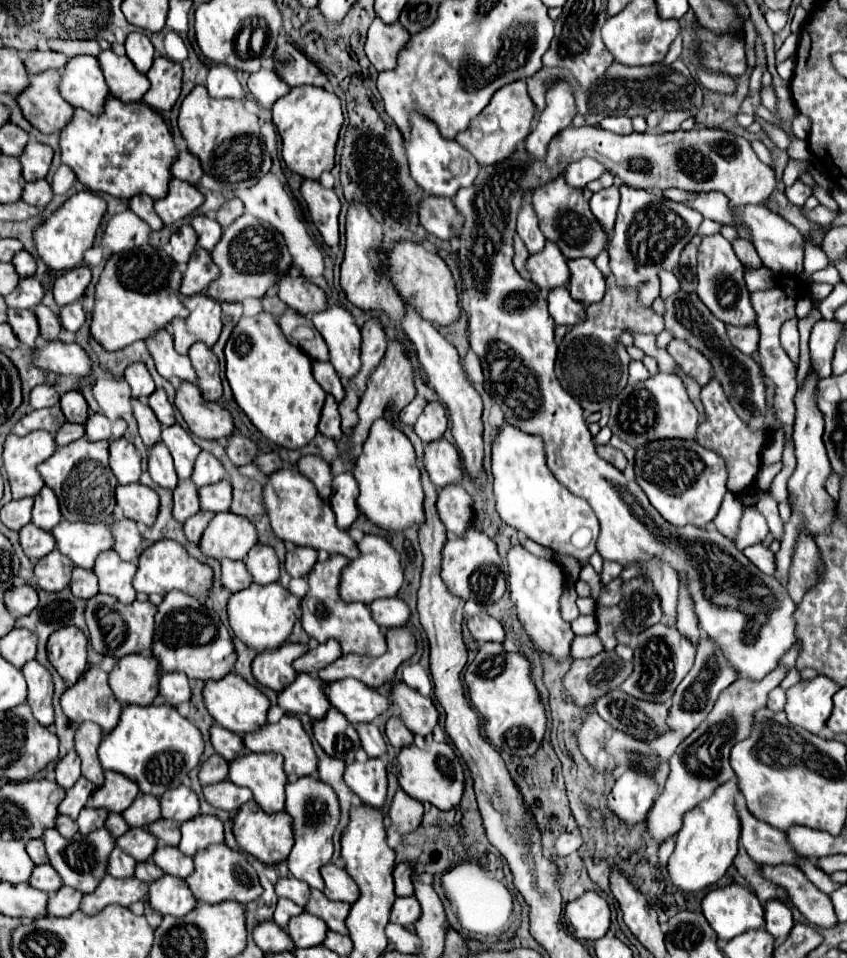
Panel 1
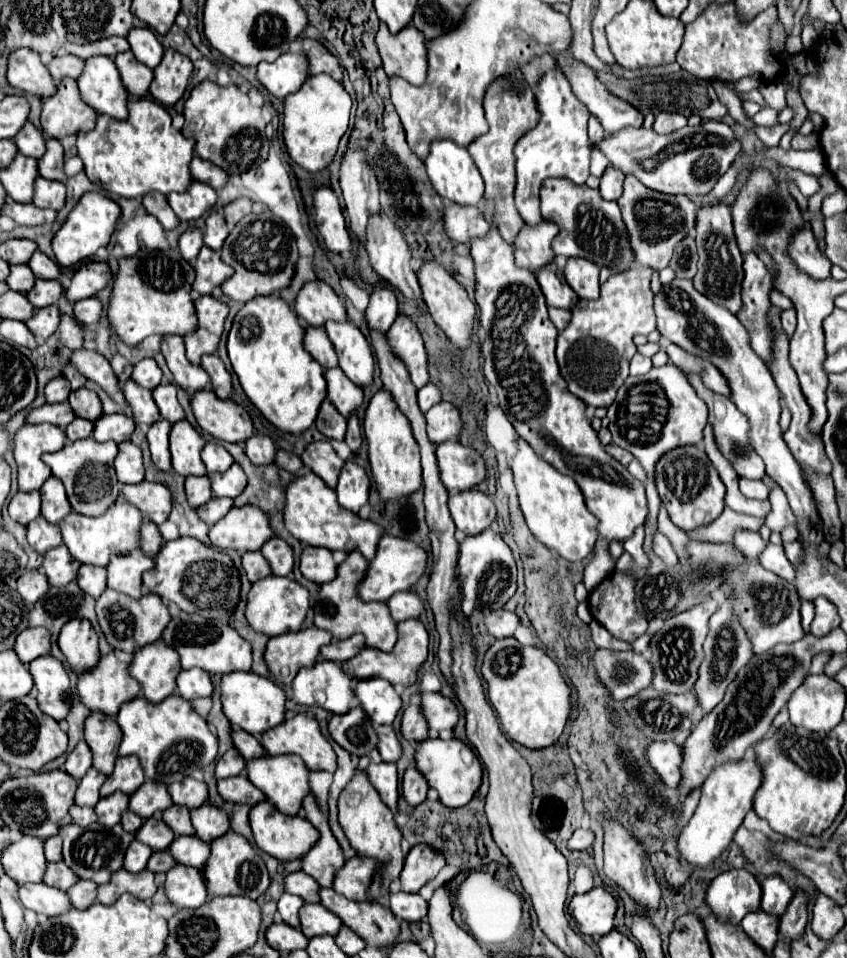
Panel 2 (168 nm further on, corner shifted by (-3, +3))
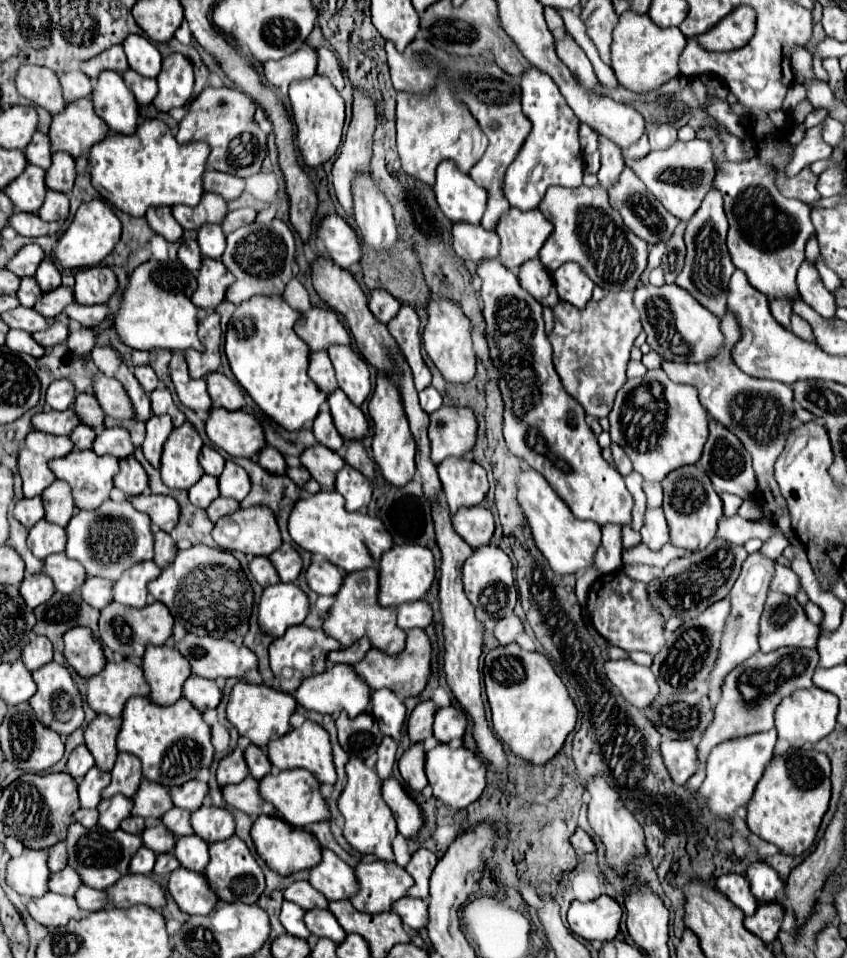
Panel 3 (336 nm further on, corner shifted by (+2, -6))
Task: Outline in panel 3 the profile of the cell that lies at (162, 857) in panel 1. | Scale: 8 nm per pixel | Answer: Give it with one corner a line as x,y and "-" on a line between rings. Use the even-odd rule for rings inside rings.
188,835
188,837
178,837
174,855
186,869
194,869
198,873
204,871
208,865
208,843
198,837
198,835

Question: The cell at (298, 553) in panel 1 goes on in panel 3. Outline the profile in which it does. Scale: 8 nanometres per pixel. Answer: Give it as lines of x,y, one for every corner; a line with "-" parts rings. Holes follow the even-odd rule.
314,561
306,571
306,581
310,589
316,591
318,595
336,595
340,591
342,579
344,575
340,573
340,569
328,561
324,563

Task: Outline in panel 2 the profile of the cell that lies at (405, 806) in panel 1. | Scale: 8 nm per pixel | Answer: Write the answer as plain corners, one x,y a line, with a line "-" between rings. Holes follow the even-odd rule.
409,766
405,776
403,776
403,798
407,800
409,806
419,806
427,798
427,780
413,768

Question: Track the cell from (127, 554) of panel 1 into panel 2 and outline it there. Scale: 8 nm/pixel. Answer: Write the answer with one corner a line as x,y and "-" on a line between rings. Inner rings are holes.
143,522
141,524
141,530
139,530
139,550
149,556
149,558
155,558
159,548
163,544
163,538
157,530
157,526
153,522

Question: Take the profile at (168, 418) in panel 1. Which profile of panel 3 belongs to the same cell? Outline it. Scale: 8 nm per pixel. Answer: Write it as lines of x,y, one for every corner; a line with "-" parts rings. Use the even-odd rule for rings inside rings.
158,387
158,389
150,395
150,399
152,399
152,411
154,411
154,415
168,413
168,415
172,417
172,423
174,423
176,427
180,427
180,425
186,421
186,415
174,405
172,395
170,395
170,391
168,391
166,387

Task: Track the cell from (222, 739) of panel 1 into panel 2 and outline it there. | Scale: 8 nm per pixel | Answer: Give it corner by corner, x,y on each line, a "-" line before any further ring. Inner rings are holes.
233,728
231,740
233,740
233,746
239,750
239,754
241,754
245,760
259,758
259,756
265,754
261,742
259,742
255,736
251,736
249,732
241,730
241,728

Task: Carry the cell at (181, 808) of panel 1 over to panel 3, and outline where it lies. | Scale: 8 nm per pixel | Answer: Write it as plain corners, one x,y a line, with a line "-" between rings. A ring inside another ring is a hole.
196,779
170,789
170,797
172,797
174,805
188,809
188,811
196,811
198,807
202,807
206,793
208,793
208,785
202,781
196,781

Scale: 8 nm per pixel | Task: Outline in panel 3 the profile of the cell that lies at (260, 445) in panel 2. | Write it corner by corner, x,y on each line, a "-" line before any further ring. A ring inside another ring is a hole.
264,447
264,451
258,455
258,463
276,475
286,475
286,469
288,469
282,453
274,447

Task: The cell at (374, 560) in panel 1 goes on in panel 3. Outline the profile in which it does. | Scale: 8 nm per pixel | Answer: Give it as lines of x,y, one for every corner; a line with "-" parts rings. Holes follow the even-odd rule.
394,545
380,559
380,593
378,601
382,607
398,607
408,601
418,601
426,595
436,575
434,555
428,547
420,545

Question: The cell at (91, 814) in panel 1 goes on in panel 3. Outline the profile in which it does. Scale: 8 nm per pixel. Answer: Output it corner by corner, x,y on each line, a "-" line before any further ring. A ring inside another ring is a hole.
114,795
110,799
102,799
98,805
100,811
100,825
106,827
106,831
114,831
120,827
120,823
130,817
132,811
132,799
124,795

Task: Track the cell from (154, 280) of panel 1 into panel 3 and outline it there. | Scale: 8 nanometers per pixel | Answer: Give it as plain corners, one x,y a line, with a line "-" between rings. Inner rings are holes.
150,259
142,263
128,279
128,287
122,295
120,315
114,319
122,343
140,351
152,349
202,351
202,343
196,335
198,309
190,301
194,291
196,291
196,277
186,267
180,267
180,261
158,263
156,259

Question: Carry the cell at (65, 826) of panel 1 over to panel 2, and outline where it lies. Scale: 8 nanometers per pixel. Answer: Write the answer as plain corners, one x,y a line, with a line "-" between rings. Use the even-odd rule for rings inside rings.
71,806
69,808
69,814
71,814
71,818
73,818
73,824
77,824
77,826
89,826
89,824
93,824
97,818
95,818
95,812
93,812
93,808
87,808
87,806

